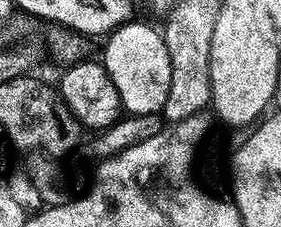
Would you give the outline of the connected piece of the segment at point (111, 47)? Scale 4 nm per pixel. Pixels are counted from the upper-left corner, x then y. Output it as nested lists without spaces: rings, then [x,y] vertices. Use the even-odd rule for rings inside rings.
[[[133,19],[107,34],[104,43],[102,64],[118,89],[123,112],[138,116],[159,114],[166,103],[166,95],[170,95],[170,51],[166,51],[163,32]]]

